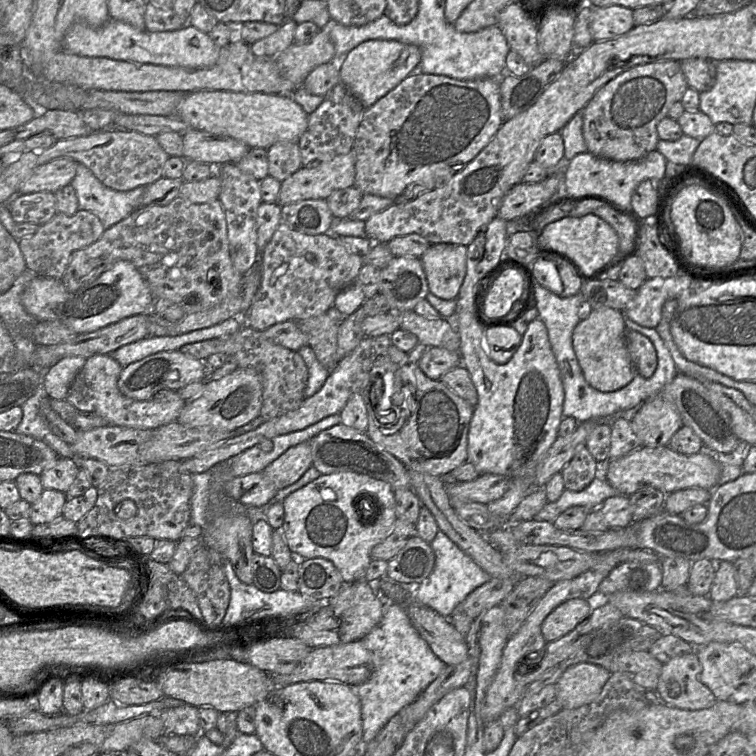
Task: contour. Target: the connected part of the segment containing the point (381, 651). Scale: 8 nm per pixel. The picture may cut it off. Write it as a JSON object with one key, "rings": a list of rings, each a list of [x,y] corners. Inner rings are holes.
{"rings":[[[385,602],[381,621],[362,638],[372,656],[372,673],[363,683],[355,687],[361,702],[363,744],[368,744],[386,723],[402,708],[413,702],[446,668],[446,664],[431,650],[428,643],[413,627],[402,603]]]}

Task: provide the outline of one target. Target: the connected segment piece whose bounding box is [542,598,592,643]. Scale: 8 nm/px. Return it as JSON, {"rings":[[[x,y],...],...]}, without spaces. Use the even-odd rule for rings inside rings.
{"rings":[[[570,599],[556,607],[542,623],[542,634],[547,641],[554,642],[586,620],[592,613],[586,599]]]}

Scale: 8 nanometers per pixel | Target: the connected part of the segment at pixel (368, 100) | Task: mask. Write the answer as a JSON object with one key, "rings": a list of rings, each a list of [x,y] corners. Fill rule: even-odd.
{"rings":[[[369,40],[350,51],[338,62],[340,83],[345,85],[367,109],[412,74],[420,61],[421,51],[417,46],[395,40]]]}

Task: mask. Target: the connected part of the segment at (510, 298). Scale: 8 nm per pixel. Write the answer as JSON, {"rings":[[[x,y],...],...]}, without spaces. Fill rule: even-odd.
{"rings":[[[510,268],[501,273],[493,282],[484,306],[489,318],[500,317],[509,312],[526,288],[526,278],[517,268]]]}

